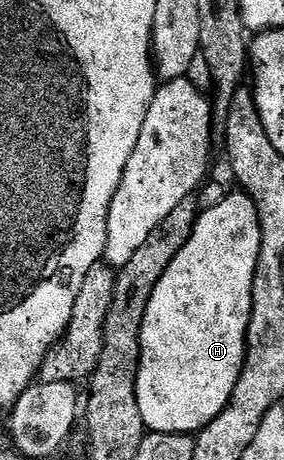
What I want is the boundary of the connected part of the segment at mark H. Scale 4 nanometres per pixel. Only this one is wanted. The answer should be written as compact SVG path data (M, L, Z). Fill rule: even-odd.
M243 192L226 193L221 204L200 211L195 228L179 256L155 284L141 325L141 367L137 370L137 403L146 427L153 432L200 432L229 403L245 363L245 337L251 316L255 264L261 229L251 199Z

